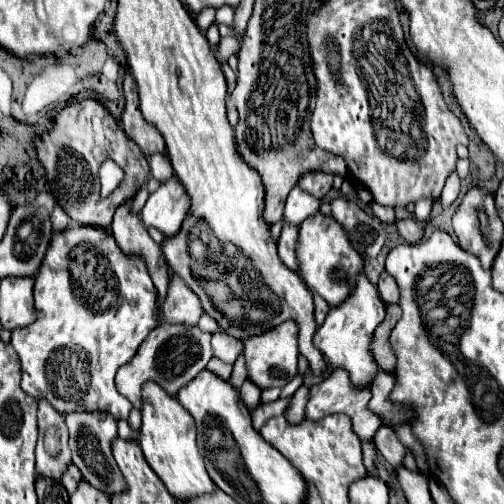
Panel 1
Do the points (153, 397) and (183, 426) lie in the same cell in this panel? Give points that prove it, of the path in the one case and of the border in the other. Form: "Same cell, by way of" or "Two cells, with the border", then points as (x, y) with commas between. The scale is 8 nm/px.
Same cell, by way of (172, 419), (178, 426)

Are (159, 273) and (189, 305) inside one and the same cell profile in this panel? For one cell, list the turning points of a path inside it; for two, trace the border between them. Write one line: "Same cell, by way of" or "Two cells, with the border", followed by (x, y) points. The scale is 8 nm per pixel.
Two cells, with the border (160, 309), (164, 305), (165, 299), (168, 297), (168, 288), (172, 274)

